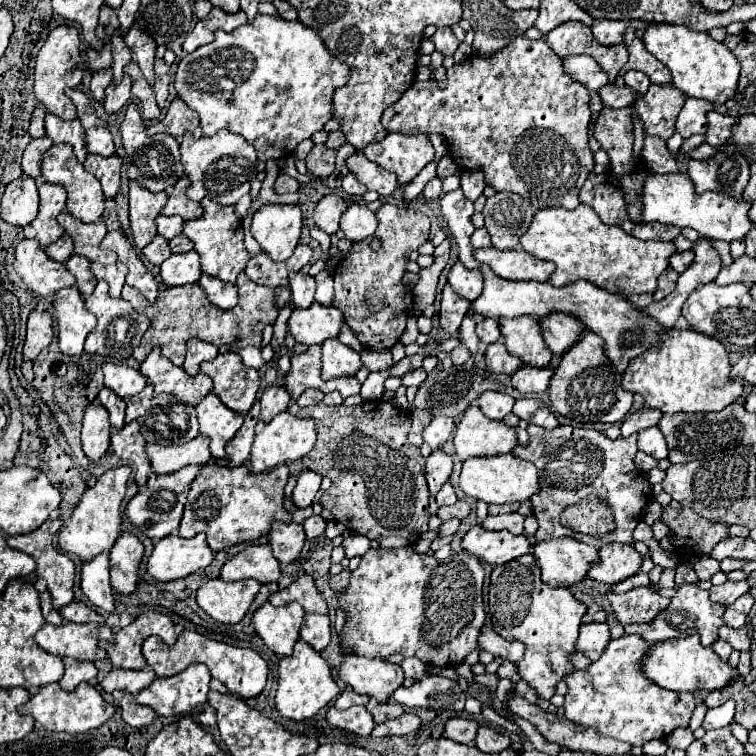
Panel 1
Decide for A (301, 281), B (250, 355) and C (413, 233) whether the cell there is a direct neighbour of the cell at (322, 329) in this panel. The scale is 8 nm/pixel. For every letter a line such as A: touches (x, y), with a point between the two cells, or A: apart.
A: touches (305, 307)
B: apart
C: touches (341, 312)

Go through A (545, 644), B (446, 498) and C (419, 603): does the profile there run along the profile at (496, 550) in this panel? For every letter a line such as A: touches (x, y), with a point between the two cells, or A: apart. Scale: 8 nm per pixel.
A: touches (511, 560)
B: apart
C: touches (473, 556)

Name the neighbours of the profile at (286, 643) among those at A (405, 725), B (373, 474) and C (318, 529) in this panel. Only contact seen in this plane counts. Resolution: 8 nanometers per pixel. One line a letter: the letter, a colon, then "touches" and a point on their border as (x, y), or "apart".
A: apart
B: apart
C: apart

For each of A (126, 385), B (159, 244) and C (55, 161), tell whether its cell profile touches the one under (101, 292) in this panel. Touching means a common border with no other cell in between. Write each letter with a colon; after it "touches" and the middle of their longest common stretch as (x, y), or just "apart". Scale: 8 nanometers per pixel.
A: touches (114, 361)
B: apart
C: apart

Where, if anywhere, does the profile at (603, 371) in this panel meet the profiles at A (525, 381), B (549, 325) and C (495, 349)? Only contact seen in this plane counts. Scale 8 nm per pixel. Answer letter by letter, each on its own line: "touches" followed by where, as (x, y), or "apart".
A: touches (550, 378)
B: touches (572, 344)
C: apart

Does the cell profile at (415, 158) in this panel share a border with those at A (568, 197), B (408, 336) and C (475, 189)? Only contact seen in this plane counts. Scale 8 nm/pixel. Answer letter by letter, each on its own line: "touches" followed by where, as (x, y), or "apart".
A: touches (409, 133)
B: apart
C: apart

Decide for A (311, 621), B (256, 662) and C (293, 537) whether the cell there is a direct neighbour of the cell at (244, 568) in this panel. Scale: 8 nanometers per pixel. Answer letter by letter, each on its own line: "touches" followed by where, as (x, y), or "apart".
A: apart
B: apart
C: touches (273, 554)

